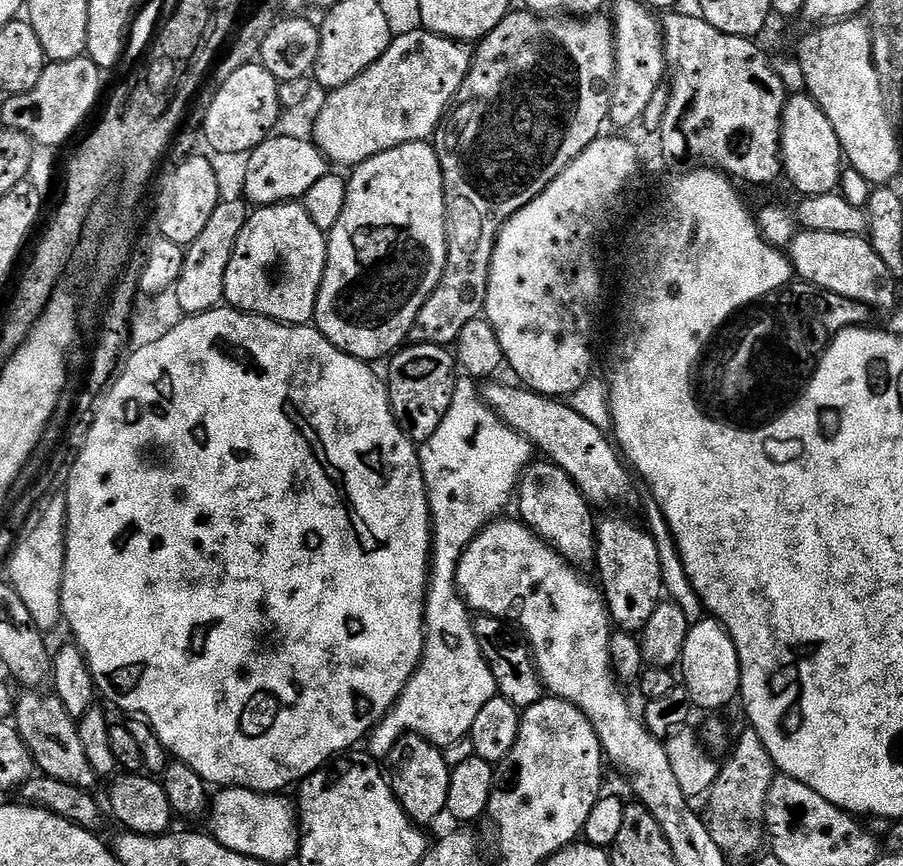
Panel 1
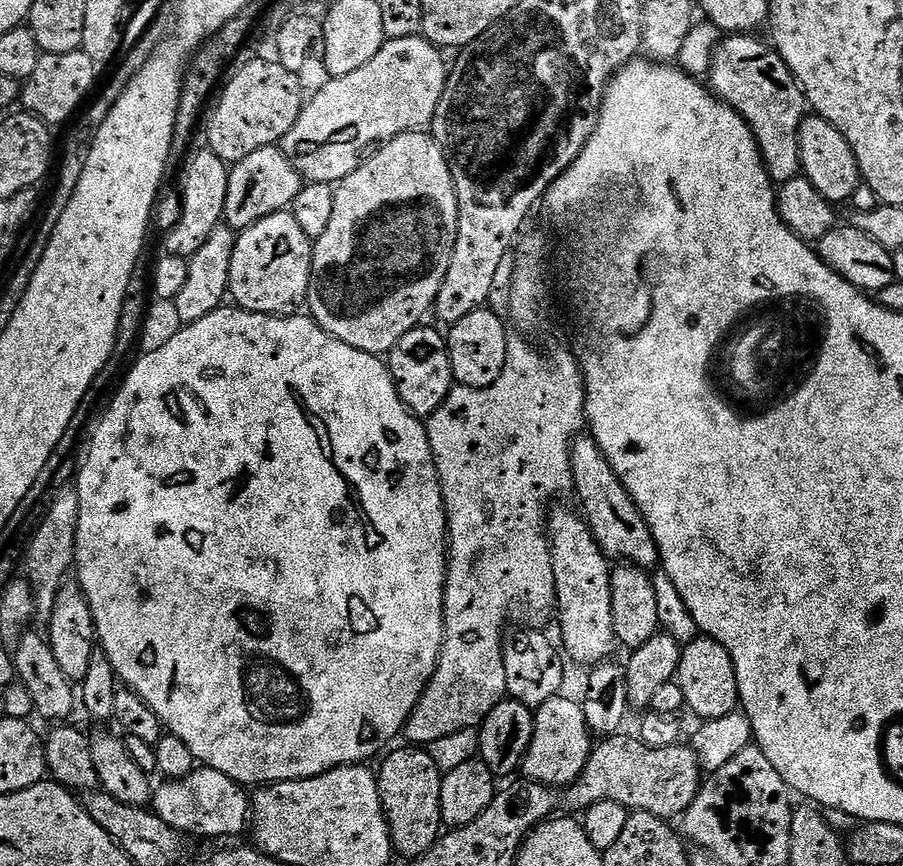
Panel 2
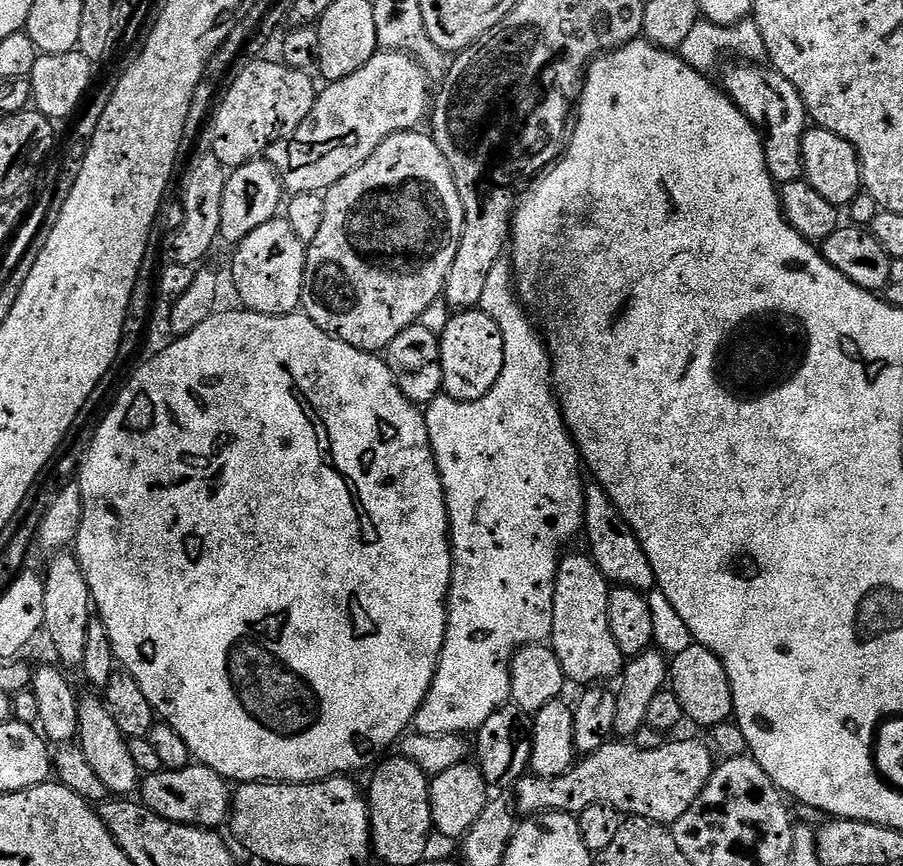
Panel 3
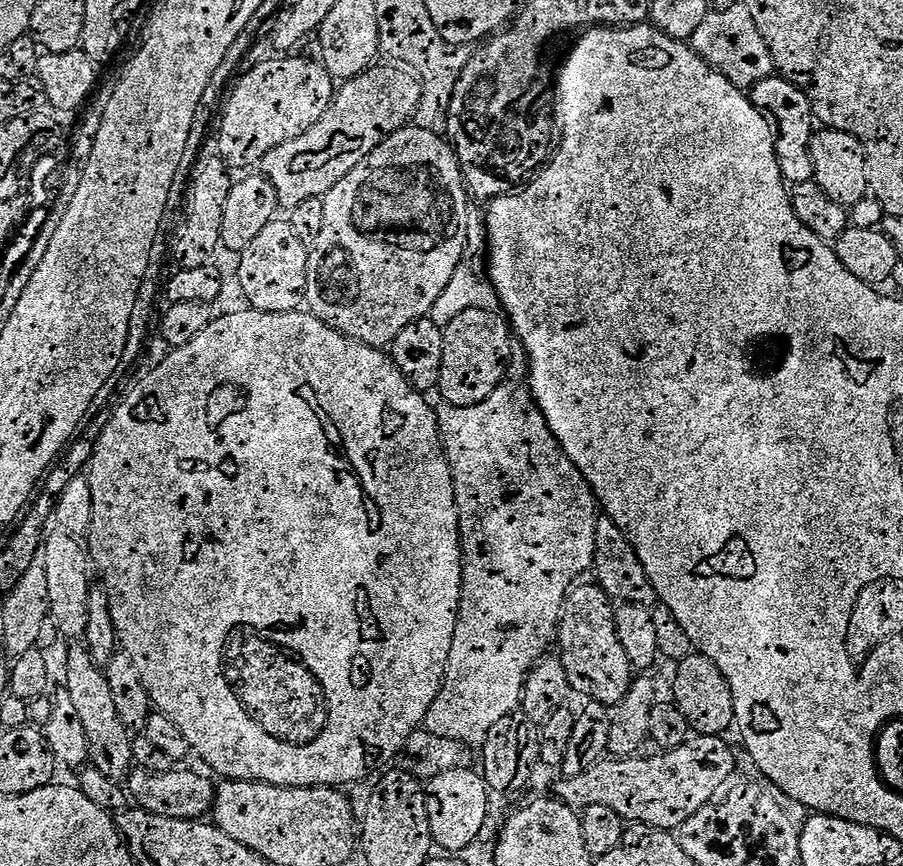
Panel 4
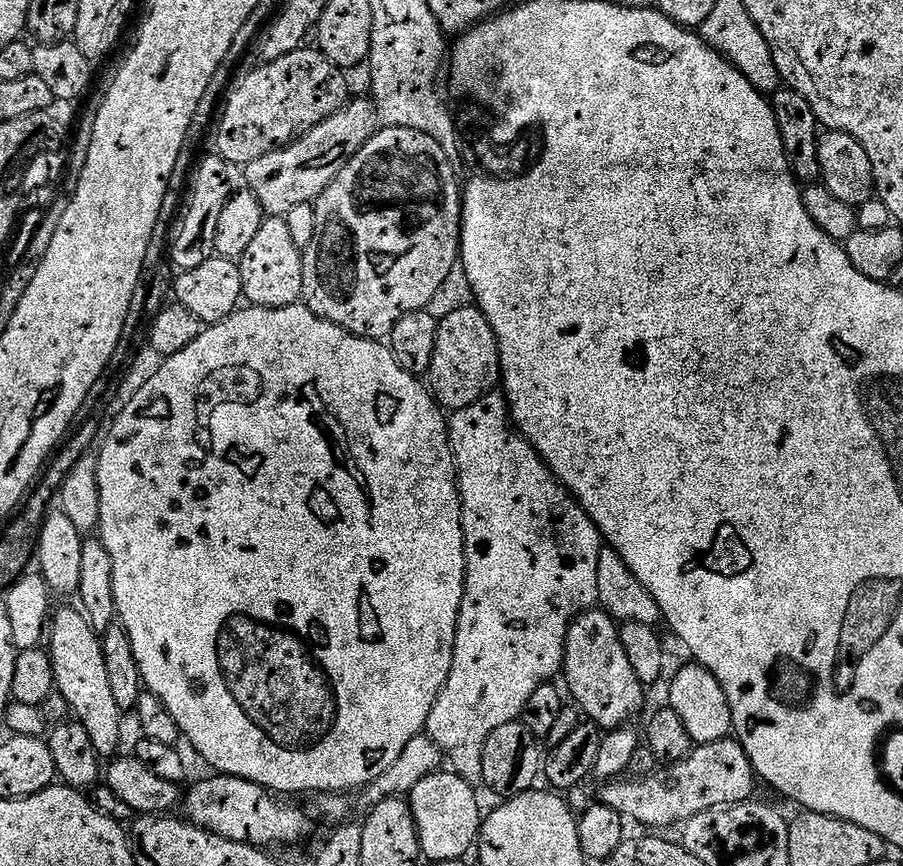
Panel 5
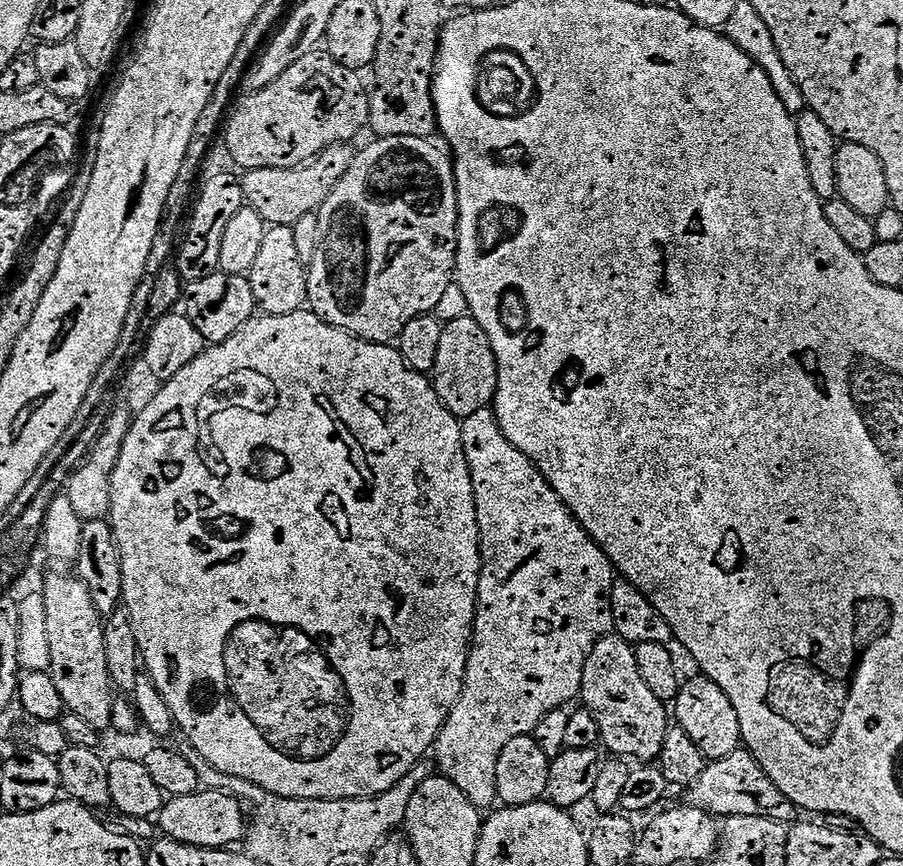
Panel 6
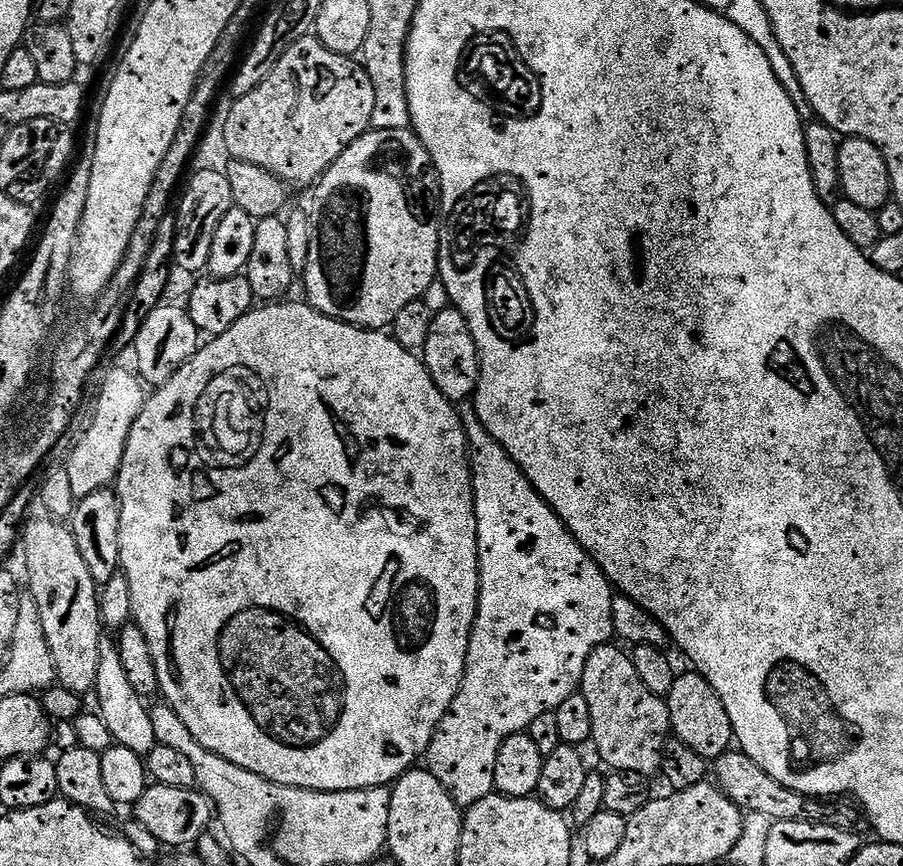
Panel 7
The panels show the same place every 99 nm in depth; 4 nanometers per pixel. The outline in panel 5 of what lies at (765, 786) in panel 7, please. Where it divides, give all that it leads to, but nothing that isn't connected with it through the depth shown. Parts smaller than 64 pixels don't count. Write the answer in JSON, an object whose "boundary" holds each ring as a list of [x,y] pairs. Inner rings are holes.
{"boundary":[[[735,738],[693,747],[687,759],[665,768],[665,772],[648,776],[645,780],[625,779],[623,782],[605,783],[601,787],[604,789],[600,792],[599,803],[616,811],[625,821],[645,824],[648,830],[660,830],[656,828],[683,825],[690,818],[709,812],[711,808],[747,804],[753,799],[752,791],[758,785],[750,758]]]}

